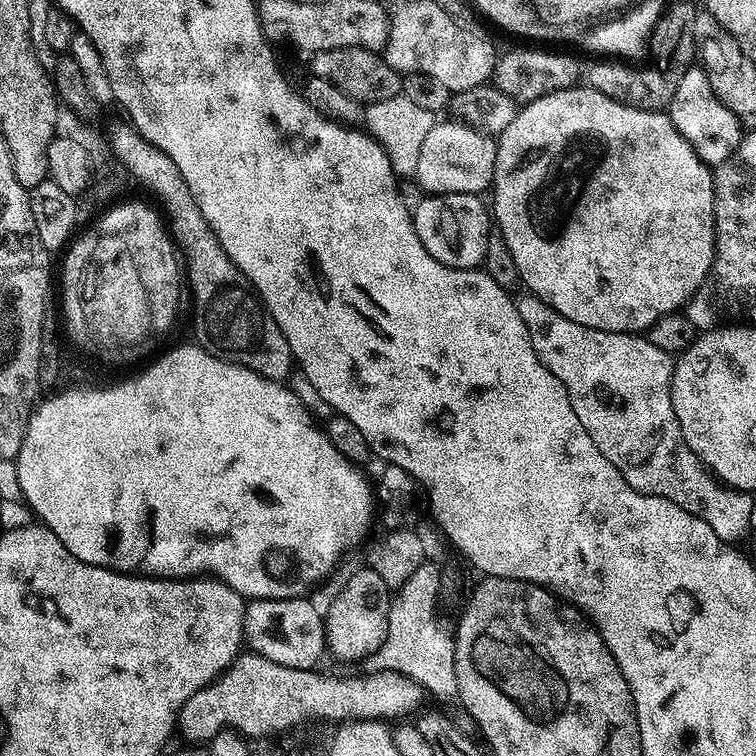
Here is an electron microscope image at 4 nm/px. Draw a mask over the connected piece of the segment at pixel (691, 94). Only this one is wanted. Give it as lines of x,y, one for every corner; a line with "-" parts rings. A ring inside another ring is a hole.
690,66
682,74
682,79
678,81
678,90
674,90
674,98
666,111
678,134
686,138
686,142
696,151
703,164
718,166
726,162
726,158
730,158
740,144
742,125
739,118
726,110
726,106
722,106
720,99
710,90
710,82
703,68
699,66

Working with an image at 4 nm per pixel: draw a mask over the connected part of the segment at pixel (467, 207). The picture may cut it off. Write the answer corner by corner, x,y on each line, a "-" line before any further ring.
449,192
447,194
428,194
420,205
415,205
412,221
422,238
422,246
430,250
438,262
451,268
480,268
484,262
488,234
490,231
490,212
479,195
471,192

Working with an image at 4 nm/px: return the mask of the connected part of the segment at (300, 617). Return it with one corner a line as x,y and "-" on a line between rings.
248,600
242,615
242,640
253,653
268,658
281,666
315,669
320,663
320,655
325,655
325,617
308,601
295,600

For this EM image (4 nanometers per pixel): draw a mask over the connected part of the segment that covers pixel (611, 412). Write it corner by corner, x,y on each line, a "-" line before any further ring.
524,294
516,300
516,309
518,314
522,314
522,322
528,331
530,342
534,346
534,350
538,354
538,358
546,366
546,370
550,370
550,374
554,374
554,378
558,378
558,382
562,382
562,386
566,386
568,397
570,398
570,406
574,406
574,414
578,414
578,422
582,422
582,426
586,426
586,434
590,434
590,438
594,442
594,446
598,446
598,450
602,450
602,454
606,458
610,458
610,462
614,462
616,469
622,474
622,478
626,478
626,482
630,482
630,486
634,486
634,490
645,492
648,496
661,496
670,502
674,502
678,506
682,506
682,510
686,510
691,516
702,518
706,522
706,526
710,526
710,530
714,530
714,534
718,534
718,538
729,542
737,542
752,528
752,500
753,497
747,492
740,492
737,488
729,488
720,483
690,450
690,446
684,441
682,430
678,426
678,418
674,414
674,406
672,405
672,370
674,360
669,353
664,352
658,346
654,346
647,335
637,334
635,332
607,332
606,330
594,330
590,326
578,326
578,322
572,322
570,318
566,318
562,314
558,314
558,310
554,310
546,302
542,302
537,296

